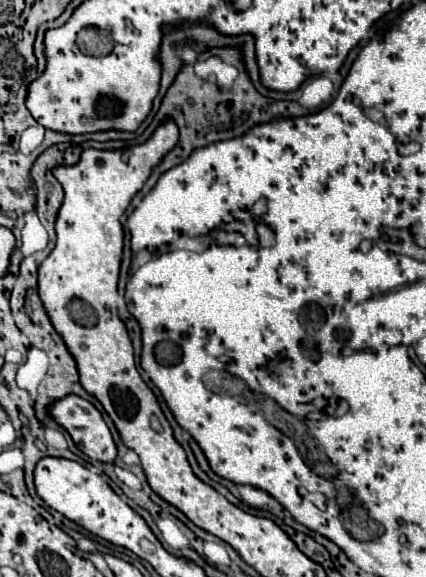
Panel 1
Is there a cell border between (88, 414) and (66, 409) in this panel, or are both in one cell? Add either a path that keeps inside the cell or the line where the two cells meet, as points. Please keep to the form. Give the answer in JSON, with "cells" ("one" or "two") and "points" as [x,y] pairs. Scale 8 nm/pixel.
{"cells":"one","points":[[72,421]]}

